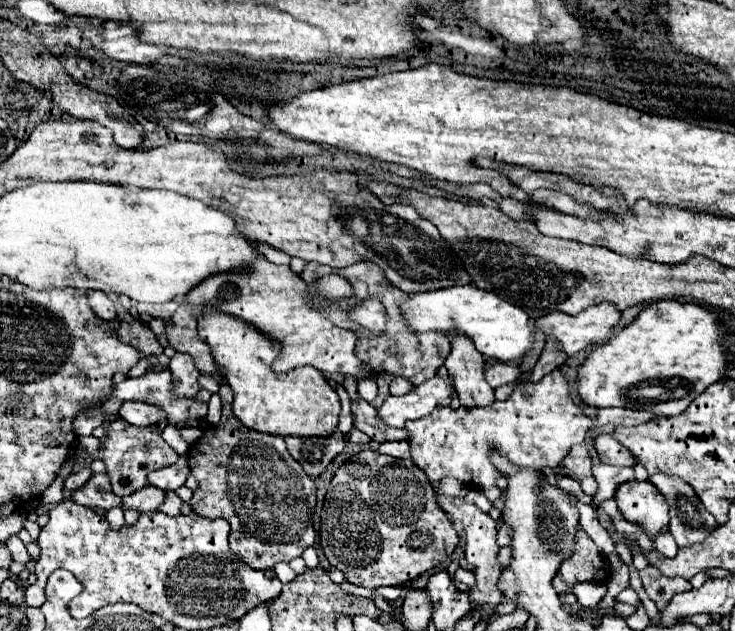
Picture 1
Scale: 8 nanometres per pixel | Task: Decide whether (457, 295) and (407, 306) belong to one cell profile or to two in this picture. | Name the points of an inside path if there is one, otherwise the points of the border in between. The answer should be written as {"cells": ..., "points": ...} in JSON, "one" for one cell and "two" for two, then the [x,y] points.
{"cells":"one","points":[[432,300]]}

